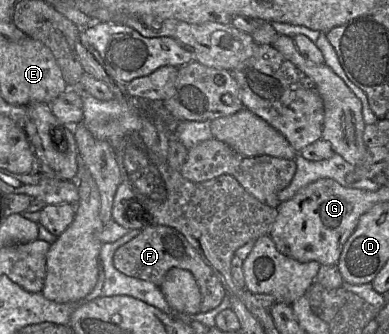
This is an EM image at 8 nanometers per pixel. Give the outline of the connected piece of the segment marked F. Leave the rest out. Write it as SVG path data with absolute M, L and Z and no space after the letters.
M149 224L138 236L116 250L113 257L113 264L121 273L152 282L158 287L162 285L166 274L172 268L181 268L190 271L201 293L200 313L207 312L219 306L227 294L214 269L188 242L182 233L169 226Z

